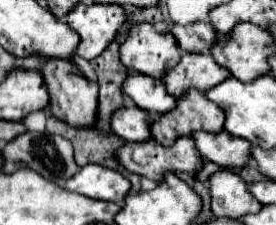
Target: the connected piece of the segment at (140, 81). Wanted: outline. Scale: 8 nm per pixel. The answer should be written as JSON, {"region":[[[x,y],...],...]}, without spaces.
{"region":[[[138,72],[128,74],[122,84],[122,90],[128,98],[134,100],[138,108],[144,108],[146,112],[160,114],[176,106],[176,98],[166,92],[164,82],[152,76],[144,76]]]}

